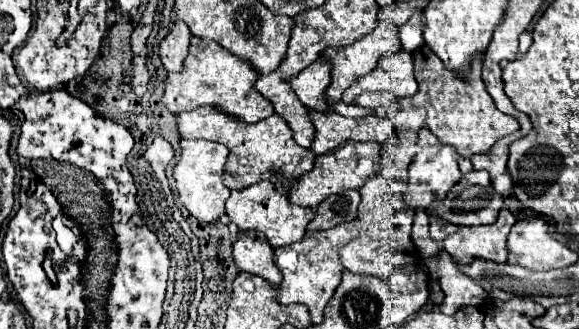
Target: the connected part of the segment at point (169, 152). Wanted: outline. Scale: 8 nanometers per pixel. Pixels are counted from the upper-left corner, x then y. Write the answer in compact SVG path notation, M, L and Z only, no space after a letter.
M157 136L155 140L153 140L153 144L145 150L145 160L151 164L151 168L153 168L153 172L159 176L159 180L163 180L165 178L165 166L171 162L171 158L173 158L173 148L171 148L171 144L167 142L167 140L163 140L161 136Z

